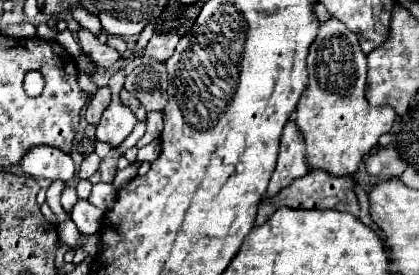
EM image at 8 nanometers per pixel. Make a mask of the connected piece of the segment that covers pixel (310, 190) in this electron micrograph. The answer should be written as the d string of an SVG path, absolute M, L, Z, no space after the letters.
M310 171L308 175L296 179L296 183L292 183L288 189L282 189L276 197L272 199L264 199L260 203L258 215L256 215L256 225L264 225L272 213L280 207L292 207L292 209L334 209L334 211L346 211L352 213L354 217L358 217L358 201L356 201L356 193L354 193L354 181L350 177L332 177L324 171Z

